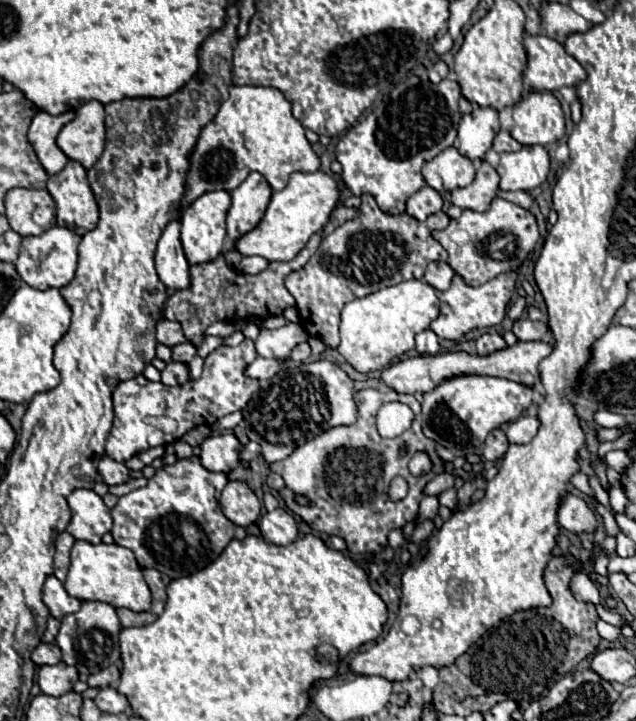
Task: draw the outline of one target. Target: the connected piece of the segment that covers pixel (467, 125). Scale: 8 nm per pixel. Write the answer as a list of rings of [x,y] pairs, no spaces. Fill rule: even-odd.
[[[474,106],[472,114],[464,114],[458,126],[458,150],[470,160],[482,160],[492,148],[492,140],[500,130],[498,112]]]

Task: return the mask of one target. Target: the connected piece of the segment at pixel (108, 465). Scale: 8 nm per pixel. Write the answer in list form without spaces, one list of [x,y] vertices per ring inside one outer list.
[[[104,456],[100,460],[100,466],[98,466],[98,472],[102,474],[104,482],[108,486],[116,486],[116,484],[126,484],[130,480],[130,470],[122,464],[122,462],[114,462],[112,458]]]

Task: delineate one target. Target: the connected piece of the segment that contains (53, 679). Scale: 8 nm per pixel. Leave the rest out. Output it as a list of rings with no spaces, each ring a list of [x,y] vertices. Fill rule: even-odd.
[[[58,662],[54,666],[42,666],[38,672],[38,684],[48,696],[64,696],[72,690],[76,680],[78,672],[74,670],[74,666],[66,666],[64,662]]]

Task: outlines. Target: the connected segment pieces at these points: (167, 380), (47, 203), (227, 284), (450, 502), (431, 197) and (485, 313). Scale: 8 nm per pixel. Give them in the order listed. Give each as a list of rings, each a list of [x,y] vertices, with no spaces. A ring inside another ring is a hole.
[[[168,362],[166,368],[162,370],[162,384],[166,386],[178,386],[184,384],[190,376],[190,370],[182,362]]]
[[[14,188],[14,190],[10,190],[10,192],[6,194],[6,218],[8,218],[10,226],[12,226],[12,230],[18,232],[18,234],[22,234],[22,236],[42,234],[42,232],[46,230],[46,226],[40,226],[40,224],[36,224],[36,222],[32,220],[32,214],[34,214],[34,210],[36,210],[38,206],[40,206],[40,208],[52,208],[52,210],[56,210],[54,200],[50,198],[48,190],[28,190],[28,188]]]
[[[316,234],[308,246],[288,262],[270,262],[270,266],[260,274],[244,274],[230,268],[224,260],[214,260],[202,266],[190,268],[190,288],[174,292],[166,304],[162,316],[168,320],[178,320],[184,328],[186,338],[198,348],[206,338],[206,328],[218,320],[238,320],[238,322],[262,322],[270,316],[280,316],[288,306],[294,306],[294,298],[282,286],[282,278],[294,270],[300,270],[308,258],[316,252],[322,236]]]
[[[452,487],[440,494],[438,498],[440,505],[446,506],[453,511],[457,504],[457,490]]]
[[[424,186],[422,190],[418,190],[406,202],[406,214],[414,216],[416,220],[426,220],[428,216],[440,210],[442,210],[442,196],[430,186]]]
[[[516,272],[514,274],[498,274],[498,278],[492,278],[490,282],[472,288],[466,286],[462,282],[462,278],[458,278],[458,274],[452,280],[452,286],[444,292],[438,294],[440,298],[440,316],[432,322],[432,330],[444,338],[444,340],[460,340],[466,332],[474,330],[474,328],[488,328],[488,326],[496,326],[502,322],[502,318],[506,316],[510,298],[512,298],[512,288],[516,282]]]

